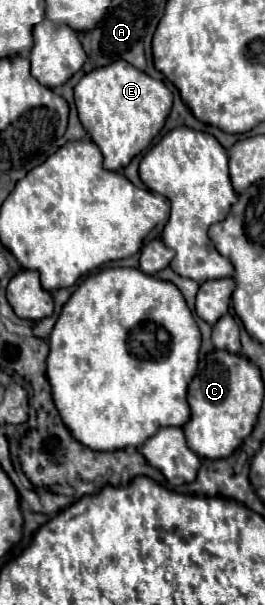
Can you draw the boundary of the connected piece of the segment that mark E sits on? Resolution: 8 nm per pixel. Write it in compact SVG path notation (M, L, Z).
M113 61L105 67L93 69L75 85L79 121L99 145L105 157L103 167L109 171L123 169L137 153L151 145L171 111L171 103L173 95L163 81L149 77L127 61Z

